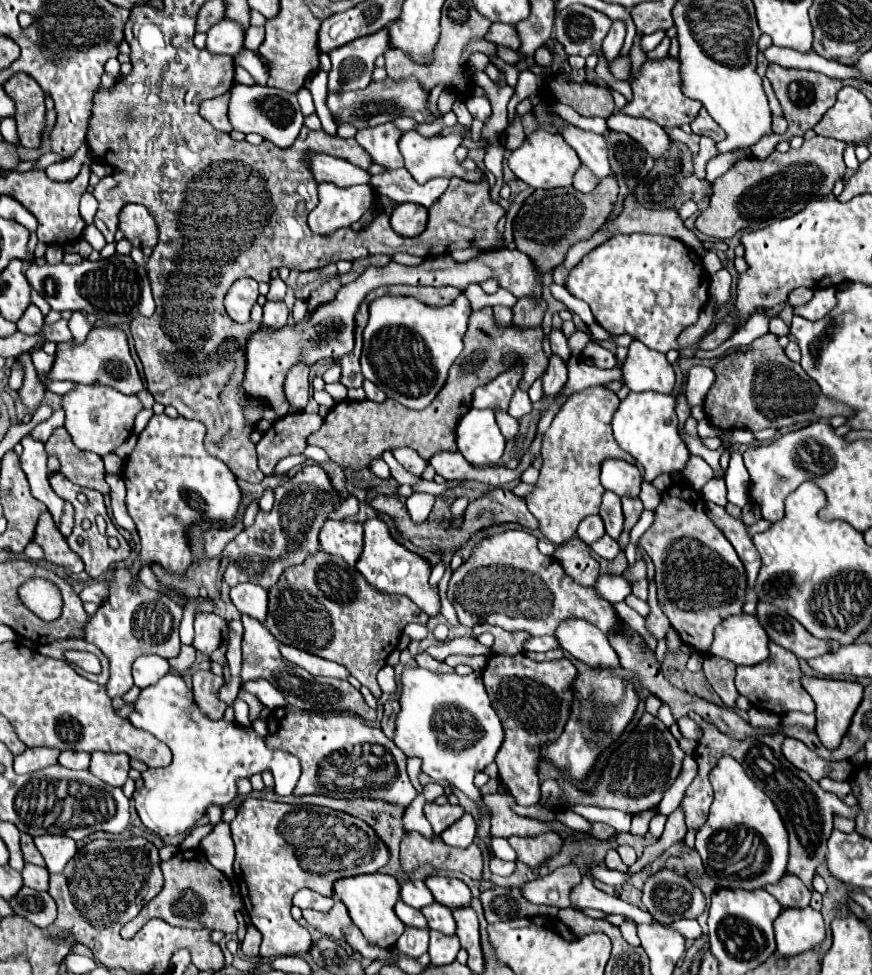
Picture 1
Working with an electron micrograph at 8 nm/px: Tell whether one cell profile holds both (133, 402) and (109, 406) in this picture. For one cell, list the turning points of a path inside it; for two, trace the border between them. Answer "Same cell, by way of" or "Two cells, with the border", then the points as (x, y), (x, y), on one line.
Same cell, by way of (121, 404)

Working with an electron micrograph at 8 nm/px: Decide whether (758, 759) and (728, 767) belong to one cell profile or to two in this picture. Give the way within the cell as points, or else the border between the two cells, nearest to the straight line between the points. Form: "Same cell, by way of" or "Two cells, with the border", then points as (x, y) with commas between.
Two cells, with the border (707, 818), (714, 794), (709, 774), (723, 756), (732, 756), (739, 764), (742, 764), (745, 772), (771, 798), (778, 810)

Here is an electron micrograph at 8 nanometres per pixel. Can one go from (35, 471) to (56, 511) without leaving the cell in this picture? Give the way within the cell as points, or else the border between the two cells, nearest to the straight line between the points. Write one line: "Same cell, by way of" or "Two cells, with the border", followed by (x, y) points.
Same cell, by way of (42, 494)

